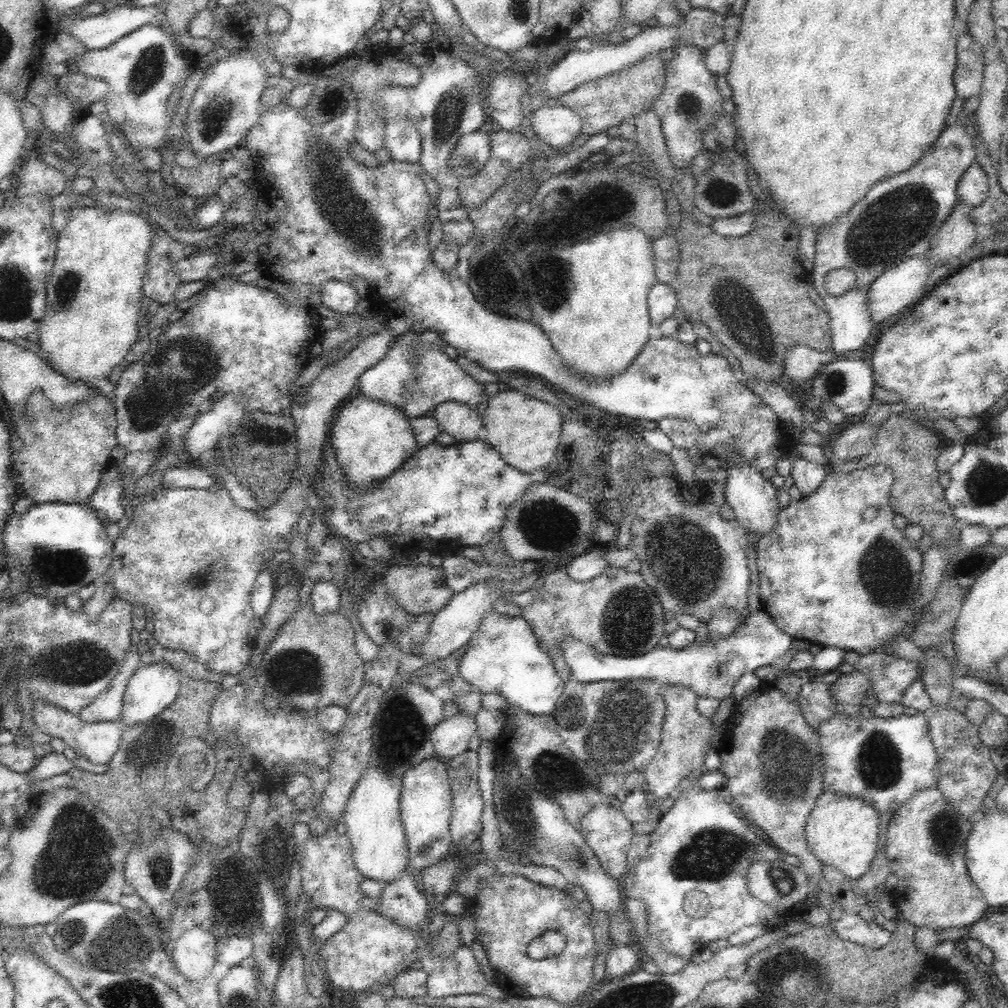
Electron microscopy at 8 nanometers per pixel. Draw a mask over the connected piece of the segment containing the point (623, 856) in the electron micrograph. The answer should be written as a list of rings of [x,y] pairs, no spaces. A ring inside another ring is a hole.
[[[602,804],[592,808],[578,824],[578,831],[584,835],[588,846],[596,853],[602,868],[614,879],[619,879],[628,870],[627,852],[629,851],[630,840],[634,836],[632,823],[624,817],[622,810],[612,808],[611,804]]]

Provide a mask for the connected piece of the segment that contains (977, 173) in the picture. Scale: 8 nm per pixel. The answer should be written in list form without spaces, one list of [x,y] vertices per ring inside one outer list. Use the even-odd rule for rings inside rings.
[[[978,163],[966,168],[960,178],[957,189],[958,203],[970,206],[978,206],[986,200],[989,194],[989,179]]]

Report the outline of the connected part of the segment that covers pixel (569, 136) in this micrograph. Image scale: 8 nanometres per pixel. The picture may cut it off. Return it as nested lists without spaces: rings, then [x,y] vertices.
[[[542,104],[531,117],[531,127],[537,137],[552,149],[568,146],[581,133],[582,119],[572,109]]]

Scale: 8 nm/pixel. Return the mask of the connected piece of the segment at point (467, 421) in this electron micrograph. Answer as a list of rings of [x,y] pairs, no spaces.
[[[454,401],[443,402],[434,407],[434,418],[440,427],[440,432],[447,432],[455,438],[455,442],[478,440],[478,432],[484,427],[480,406],[470,406]]]

